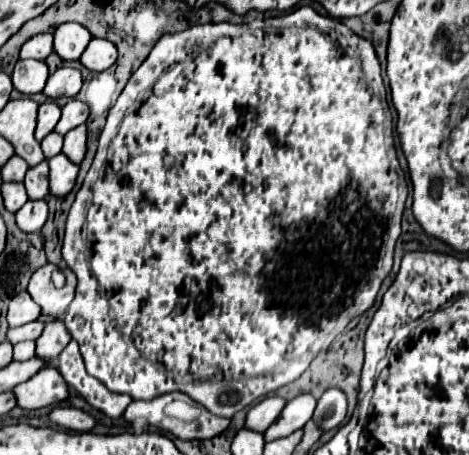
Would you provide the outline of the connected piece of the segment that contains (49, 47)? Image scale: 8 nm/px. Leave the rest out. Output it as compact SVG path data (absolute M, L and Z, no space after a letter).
M37 34L21 48L21 58L45 60L53 52L53 34Z

